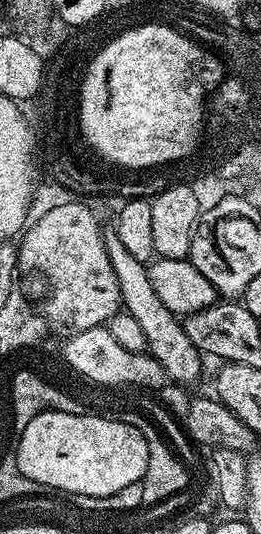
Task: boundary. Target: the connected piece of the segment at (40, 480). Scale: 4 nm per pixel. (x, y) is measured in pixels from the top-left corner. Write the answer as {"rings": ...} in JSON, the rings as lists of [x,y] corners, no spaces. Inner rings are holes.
{"rings":[[[84,411],[78,417],[61,414],[38,417],[34,424],[30,425],[26,437],[22,440],[20,471],[39,486],[72,491],[76,497],[116,495],[116,491],[124,491],[124,487],[132,487],[132,483],[141,481],[149,457],[149,445],[144,435],[136,427],[129,426],[121,419],[113,421],[110,417],[102,416],[106,415]]]}

